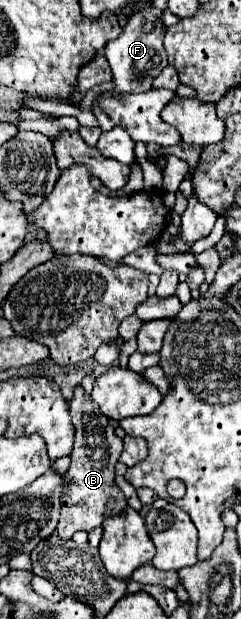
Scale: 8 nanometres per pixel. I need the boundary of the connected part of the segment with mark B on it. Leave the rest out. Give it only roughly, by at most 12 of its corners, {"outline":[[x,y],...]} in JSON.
{"outline":[[75,388],[67,498],[57,534],[69,540],[121,514],[115,484],[123,440]]}

